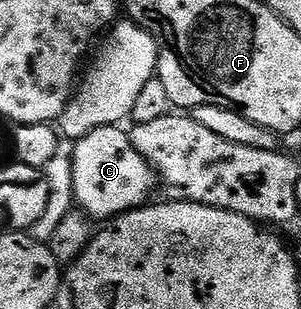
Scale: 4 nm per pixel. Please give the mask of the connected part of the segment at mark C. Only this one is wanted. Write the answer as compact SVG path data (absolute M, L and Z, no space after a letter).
M106 125L97 131L89 131L89 135L74 142L70 155L73 159L75 204L80 210L83 208L89 216L114 219L122 213L128 213L130 209L141 209L152 200L151 192L157 186L155 168L143 158L137 147L133 147L130 132L126 128L123 130L119 125Z

